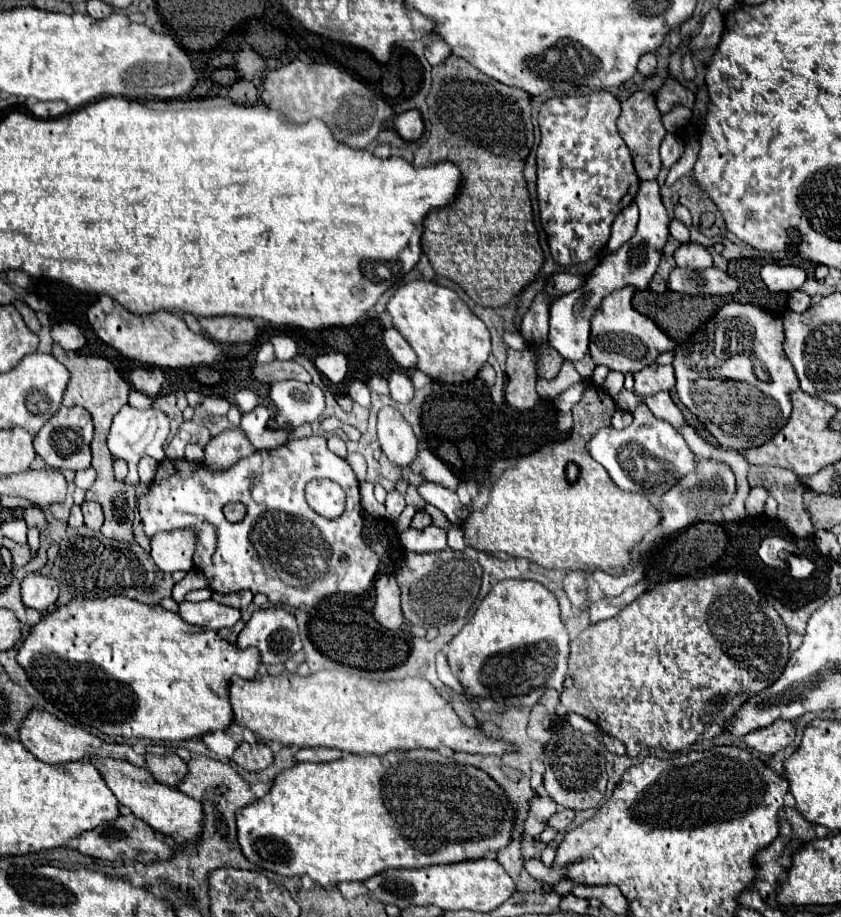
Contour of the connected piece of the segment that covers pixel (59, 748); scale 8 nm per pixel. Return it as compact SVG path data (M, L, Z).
M31 711L27 715L27 719L23 721L23 727L19 731L19 739L29 751L33 751L35 757L39 757L43 763L51 763L51 765L69 763L69 761L85 761L91 757L111 757L111 759L127 761L135 767L145 767L145 755L137 755L131 745L107 743L107 741L99 739L97 735L93 735L81 727L75 727L67 721L61 721L47 711L45 713L43 711Z

